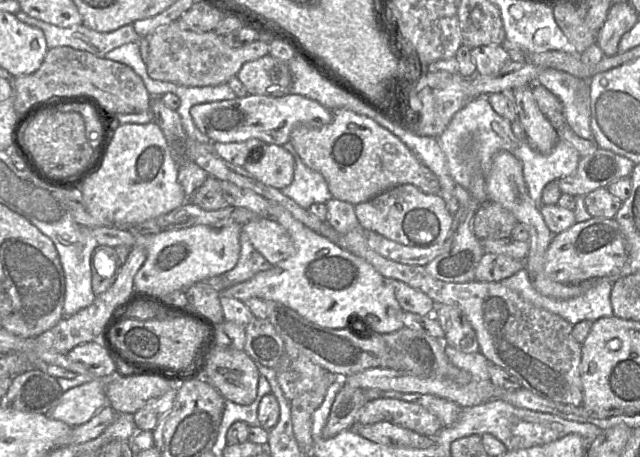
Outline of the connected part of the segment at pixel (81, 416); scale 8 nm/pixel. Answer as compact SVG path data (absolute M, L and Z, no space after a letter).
M92 379L63 392L57 404L48 410L46 415L70 427L86 423L107 405L105 395L107 382L108 380Z

